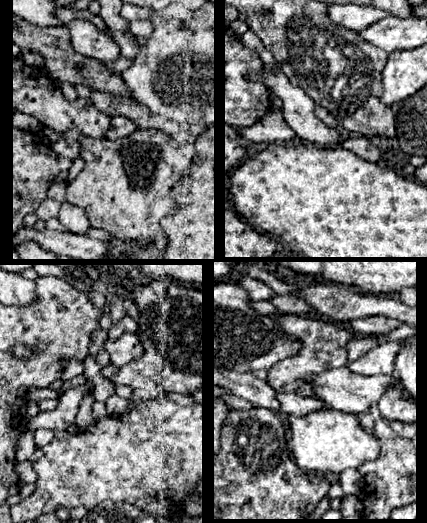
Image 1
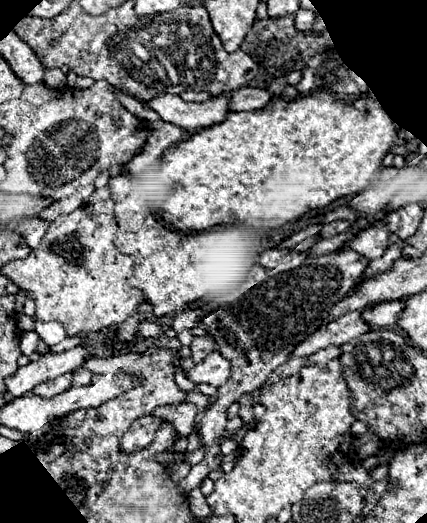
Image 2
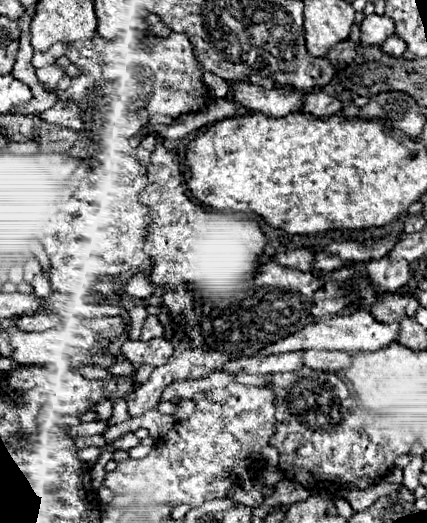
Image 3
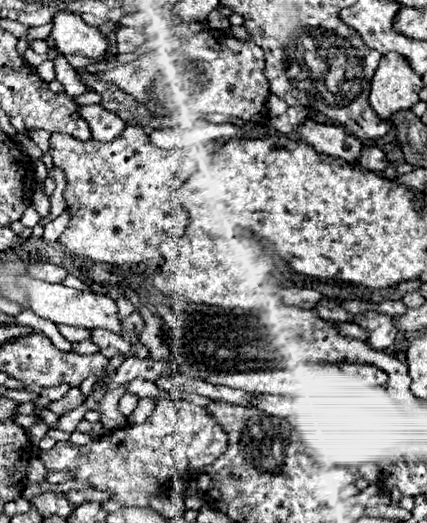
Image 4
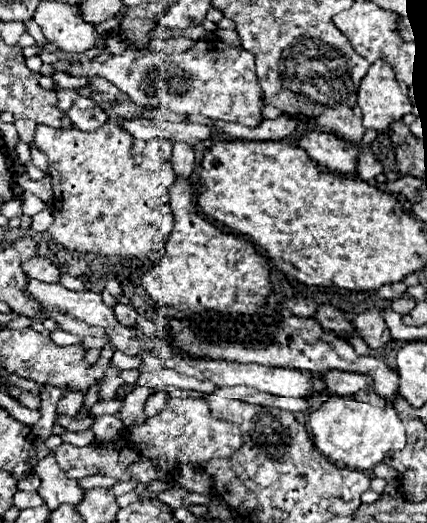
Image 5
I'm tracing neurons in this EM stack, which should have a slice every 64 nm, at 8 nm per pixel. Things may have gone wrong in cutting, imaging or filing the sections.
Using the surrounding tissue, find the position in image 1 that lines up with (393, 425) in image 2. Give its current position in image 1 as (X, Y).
(225, 495)

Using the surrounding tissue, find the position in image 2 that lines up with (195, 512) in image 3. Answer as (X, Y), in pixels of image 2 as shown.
(302, 506)

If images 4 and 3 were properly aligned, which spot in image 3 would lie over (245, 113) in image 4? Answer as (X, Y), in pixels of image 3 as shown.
(194, 103)

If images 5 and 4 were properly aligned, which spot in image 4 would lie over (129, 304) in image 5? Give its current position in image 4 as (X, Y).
(143, 311)

